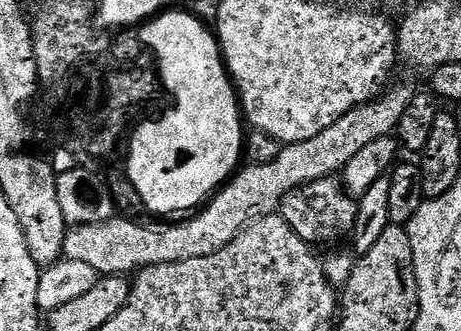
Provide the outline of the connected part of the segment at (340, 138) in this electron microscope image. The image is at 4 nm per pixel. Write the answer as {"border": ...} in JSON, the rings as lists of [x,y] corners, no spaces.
{"border":[[[371,102],[353,108],[335,124],[328,126],[328,130],[320,130],[316,138],[279,147],[278,157],[267,164],[254,164],[246,169],[243,167],[230,177],[225,187],[201,211],[194,214],[199,216],[191,215],[186,218],[191,220],[183,224],[170,225],[170,222],[166,222],[163,228],[149,228],[146,224],[111,218],[100,224],[71,227],[62,246],[65,259],[84,262],[102,276],[120,276],[134,274],[157,264],[175,264],[188,258],[216,254],[216,250],[224,250],[224,246],[235,240],[249,224],[255,224],[264,216],[275,215],[287,194],[317,180],[337,177],[348,166],[348,162],[352,162],[352,158],[356,158],[356,154],[368,146],[368,142],[376,142],[376,138],[391,135],[397,129],[402,108],[385,108],[378,103]]]}

